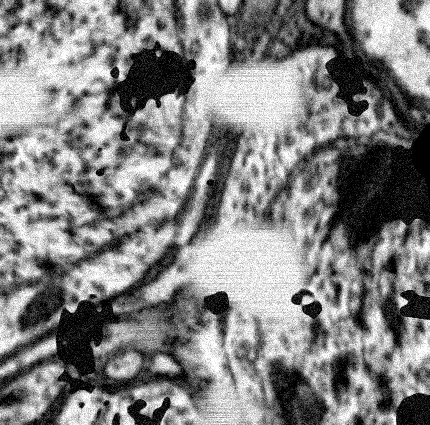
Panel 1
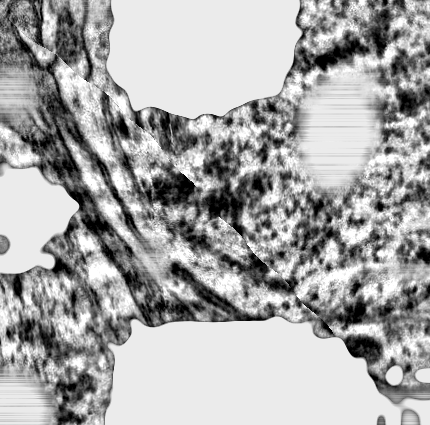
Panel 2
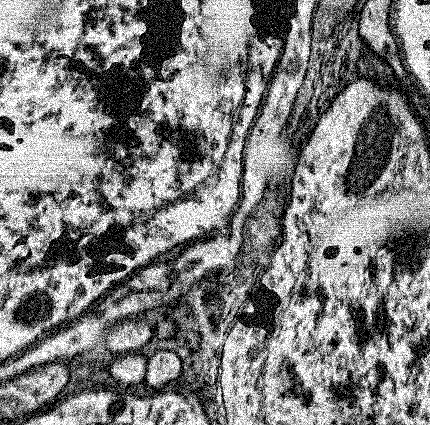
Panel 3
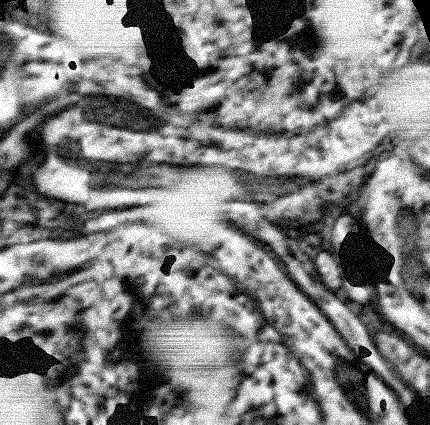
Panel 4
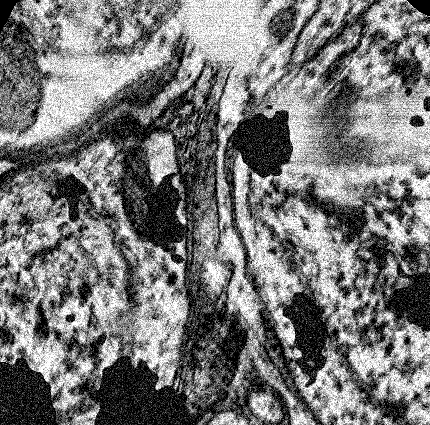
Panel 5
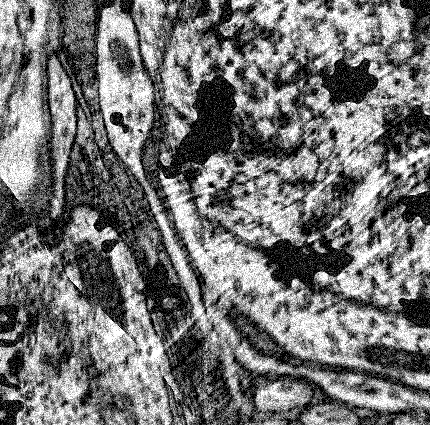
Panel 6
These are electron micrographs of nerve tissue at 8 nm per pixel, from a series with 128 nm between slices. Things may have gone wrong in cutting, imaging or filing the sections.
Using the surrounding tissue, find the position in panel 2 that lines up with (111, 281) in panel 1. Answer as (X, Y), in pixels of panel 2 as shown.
(263, 307)

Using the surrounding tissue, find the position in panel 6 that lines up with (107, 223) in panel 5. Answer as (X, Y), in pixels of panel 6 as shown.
(58, 277)

